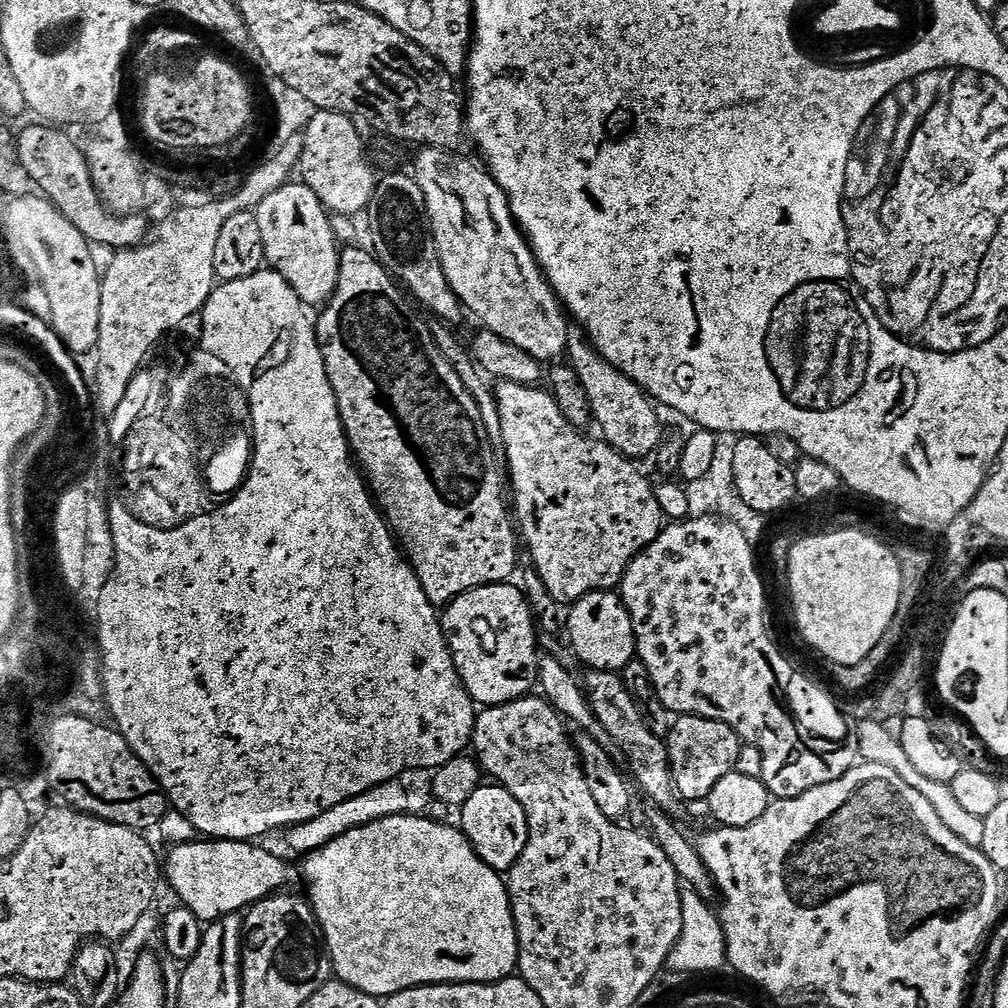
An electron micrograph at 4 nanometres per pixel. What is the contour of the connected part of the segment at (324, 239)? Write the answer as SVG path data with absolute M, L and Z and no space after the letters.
M289 182L280 187L273 187L273 192L268 192L264 197L259 197L254 211L258 218L258 227L262 234L262 246L264 247L264 259L270 265L271 271L282 274L286 282L298 294L298 298L305 306L312 304L327 305L336 293L338 282L338 270L340 269L341 249L338 247L331 229L331 215L324 207L318 194L301 182Z

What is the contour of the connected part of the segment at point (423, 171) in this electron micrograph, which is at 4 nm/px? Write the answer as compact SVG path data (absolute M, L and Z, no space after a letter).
M427 146L421 147L417 152L420 153L416 156L414 179L424 195L430 239L436 246L440 265L446 274L446 282L460 299L461 305L467 311L469 308L484 323L483 327L487 331L498 334L498 338L518 346L518 350L526 350L526 354L530 354L535 360L559 361L568 351L570 320L560 301L556 299L552 287L548 285L548 279L540 269L531 246L524 239L523 232L517 228L504 191L489 175L488 169L475 159L467 160L464 156L456 156L460 154L455 151Z

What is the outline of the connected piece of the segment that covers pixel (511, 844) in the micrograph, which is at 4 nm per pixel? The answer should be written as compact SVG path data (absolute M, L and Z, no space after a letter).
M495 782L486 784L475 788L463 808L459 809L458 824L482 862L489 864L494 871L506 874L514 866L514 862L518 862L522 850L526 850L528 815L526 810L522 810L518 798L514 798L514 794Z

